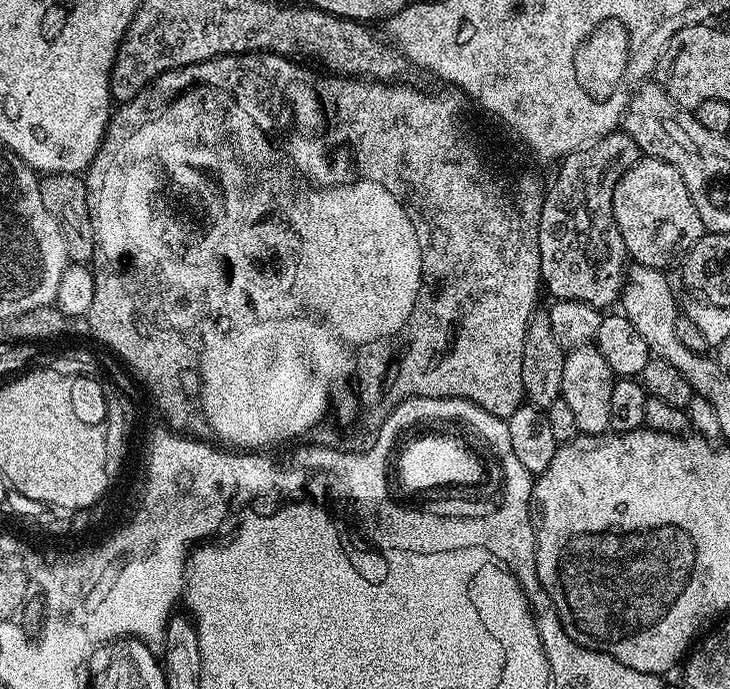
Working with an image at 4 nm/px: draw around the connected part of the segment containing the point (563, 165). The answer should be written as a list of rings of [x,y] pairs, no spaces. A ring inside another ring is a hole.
[[[617,130],[561,159],[556,178],[545,191],[539,218],[540,276],[543,287],[547,293],[549,290],[553,299],[582,301],[601,310],[619,301],[626,279],[628,255],[625,240],[621,232],[616,230],[613,218],[613,194],[622,174],[632,169],[641,158],[637,144],[626,132]]]

